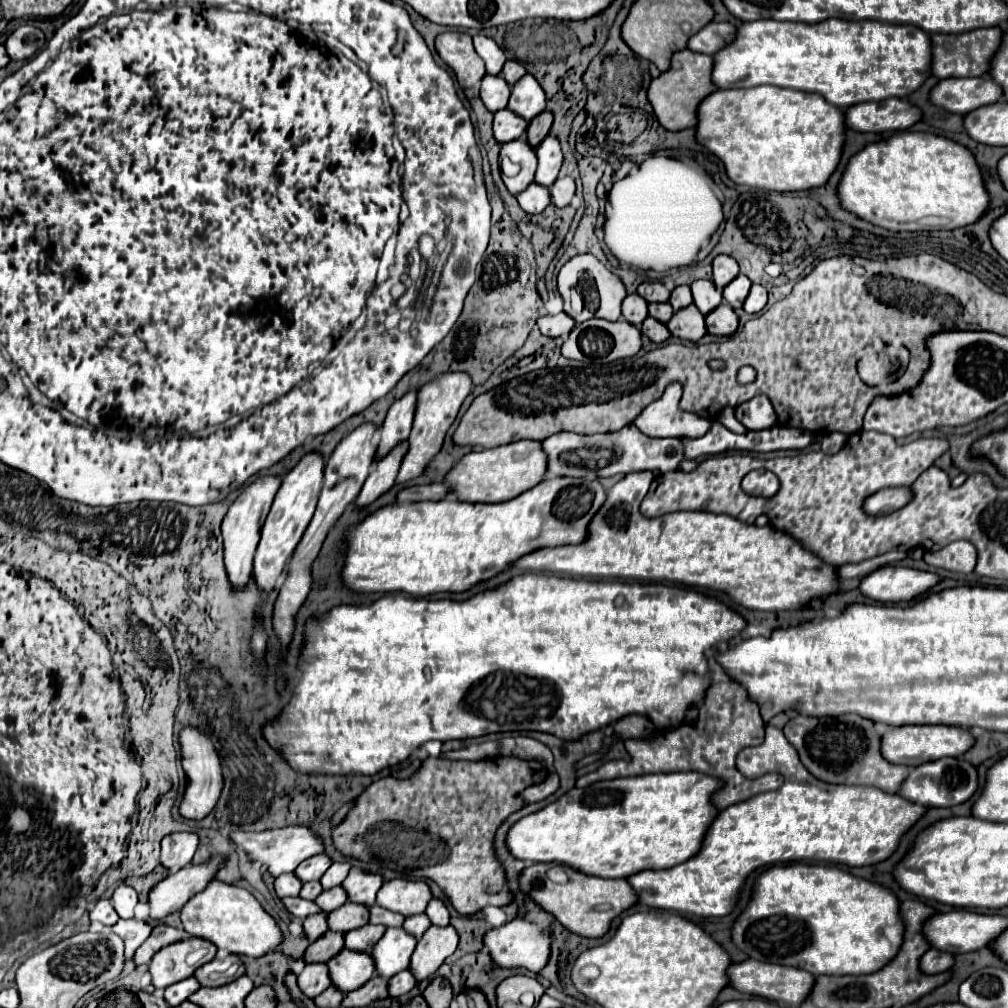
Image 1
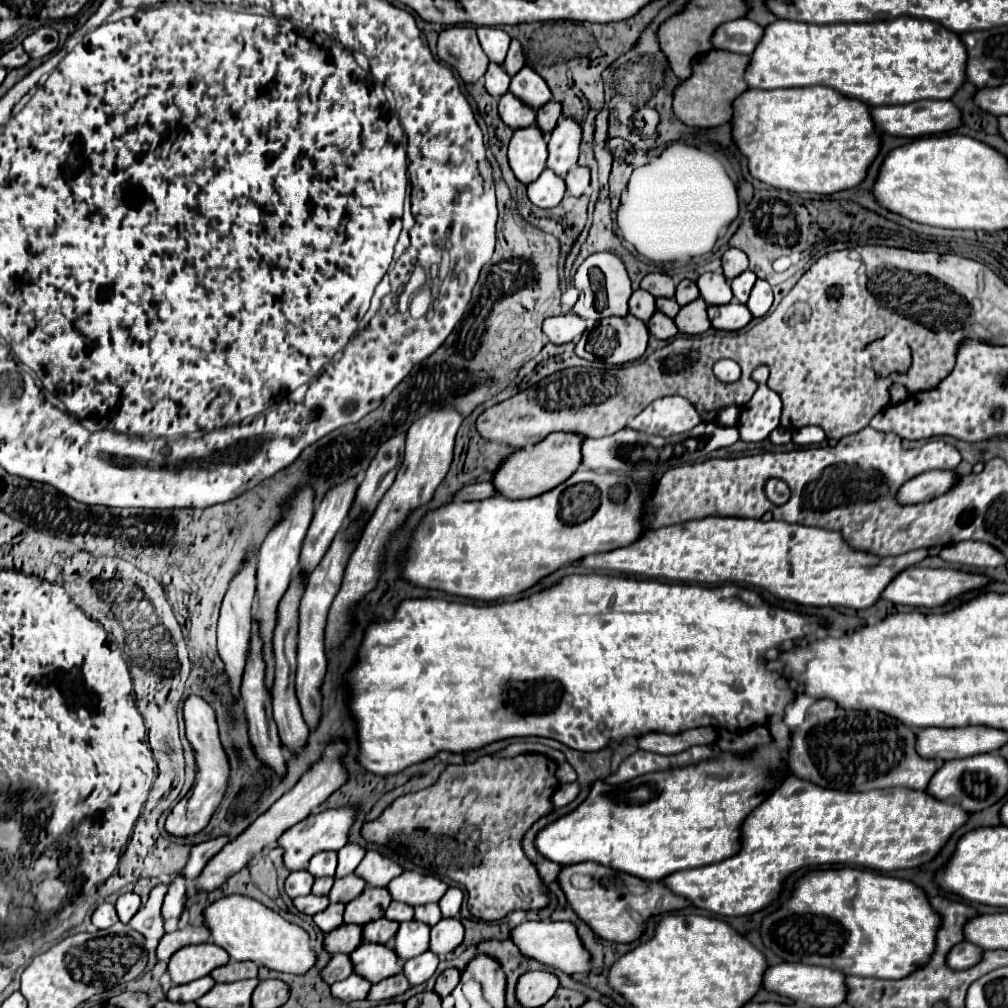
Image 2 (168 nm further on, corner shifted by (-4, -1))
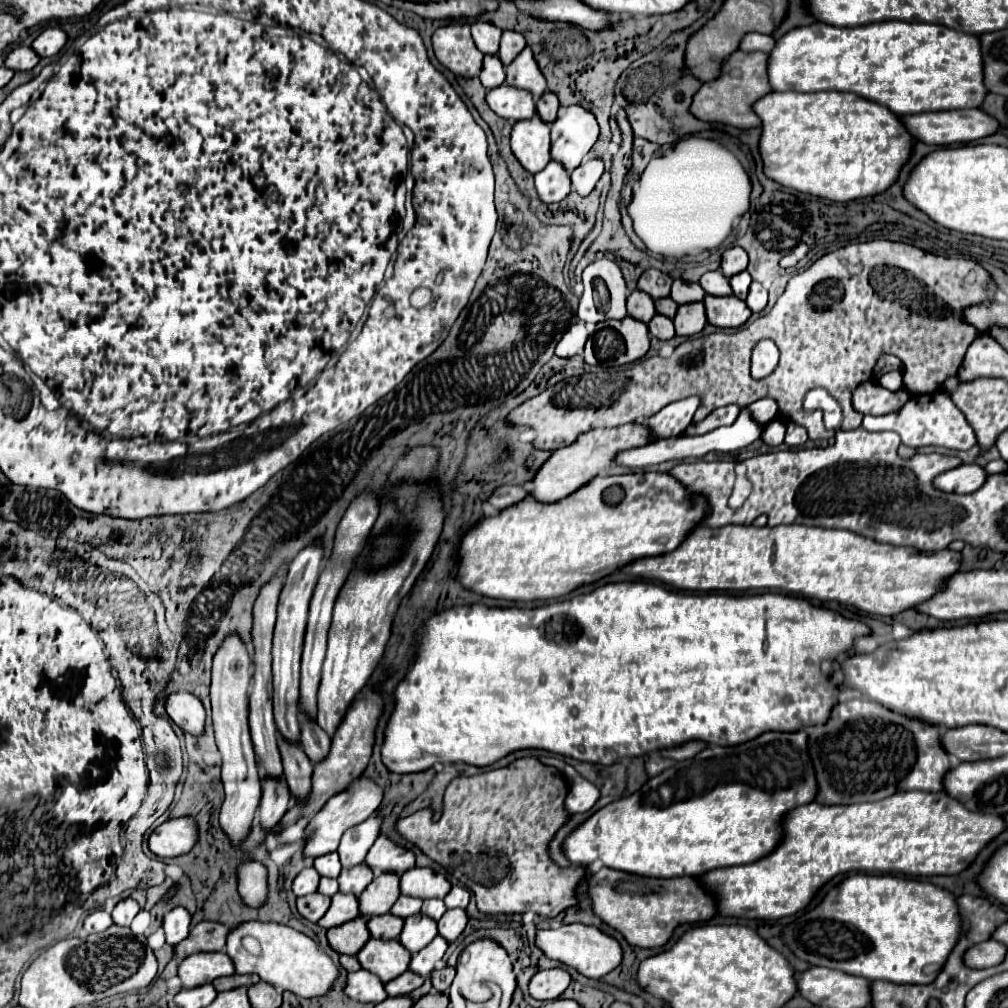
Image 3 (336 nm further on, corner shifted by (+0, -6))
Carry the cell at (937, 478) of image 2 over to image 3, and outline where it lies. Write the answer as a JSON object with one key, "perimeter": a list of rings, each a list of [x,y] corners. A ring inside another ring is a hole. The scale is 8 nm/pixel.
{"perimeter":[[[961,464],[949,472],[939,474],[933,480],[933,488],[955,492],[955,494],[971,494],[975,492],[987,478],[987,472],[977,464]]]}

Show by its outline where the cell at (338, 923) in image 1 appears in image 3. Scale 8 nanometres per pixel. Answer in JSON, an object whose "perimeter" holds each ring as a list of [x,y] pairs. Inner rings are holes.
{"perimeter":[[[381,874],[373,878],[373,882],[359,896],[359,916],[383,916],[391,910],[391,906],[399,898],[399,876],[397,874]]]}

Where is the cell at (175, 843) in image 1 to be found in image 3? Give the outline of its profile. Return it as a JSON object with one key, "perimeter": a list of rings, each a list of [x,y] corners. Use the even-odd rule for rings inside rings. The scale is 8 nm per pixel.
{"perimeter":[[[175,906],[171,912],[165,914],[165,918],[163,918],[163,930],[165,930],[167,942],[171,946],[175,946],[183,938],[187,938],[187,934],[189,934],[189,922],[191,922],[191,914],[183,906]]]}

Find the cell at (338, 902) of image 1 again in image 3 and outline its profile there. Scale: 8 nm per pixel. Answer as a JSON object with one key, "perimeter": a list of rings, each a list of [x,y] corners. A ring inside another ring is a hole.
{"perimeter":[[[359,864],[353,870],[341,870],[337,878],[339,892],[359,896],[371,884],[371,880],[373,880],[373,872],[365,864]]]}

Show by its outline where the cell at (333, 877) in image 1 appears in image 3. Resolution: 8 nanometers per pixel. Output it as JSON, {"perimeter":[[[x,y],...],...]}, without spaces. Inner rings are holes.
{"perimeter":[[[371,816],[343,834],[339,850],[337,850],[343,868],[353,868],[365,860],[369,848],[379,836],[379,826],[381,826],[381,818]]]}

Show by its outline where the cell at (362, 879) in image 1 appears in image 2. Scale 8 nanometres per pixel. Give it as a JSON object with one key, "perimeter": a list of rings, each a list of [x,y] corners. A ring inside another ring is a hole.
{"perimeter":[[[367,851],[355,873],[363,877],[369,885],[385,887],[393,877],[397,877],[403,871],[403,865],[399,861],[393,861],[379,851]]]}

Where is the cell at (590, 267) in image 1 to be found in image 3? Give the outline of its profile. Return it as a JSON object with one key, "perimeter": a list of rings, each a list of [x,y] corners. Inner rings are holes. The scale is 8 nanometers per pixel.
{"perimeter":[[[595,260],[583,270],[583,296],[577,318],[597,324],[601,320],[621,320],[627,316],[627,286],[621,268],[613,260]]]}

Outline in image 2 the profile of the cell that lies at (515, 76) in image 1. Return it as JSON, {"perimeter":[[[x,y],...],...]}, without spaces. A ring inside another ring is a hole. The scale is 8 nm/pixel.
{"perimeter":[[[517,39],[511,41],[511,47],[509,47],[509,53],[507,53],[507,59],[503,61],[503,67],[505,71],[513,77],[521,67],[525,65],[525,55],[523,55],[523,47]]]}

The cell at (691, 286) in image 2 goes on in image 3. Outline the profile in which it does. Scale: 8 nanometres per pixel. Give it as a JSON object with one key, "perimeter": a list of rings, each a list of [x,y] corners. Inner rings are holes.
{"perimeter":[[[675,280],[669,296],[681,306],[681,304],[703,300],[705,298],[705,292],[701,290],[699,284],[691,284],[691,282],[685,282],[685,280]]]}

